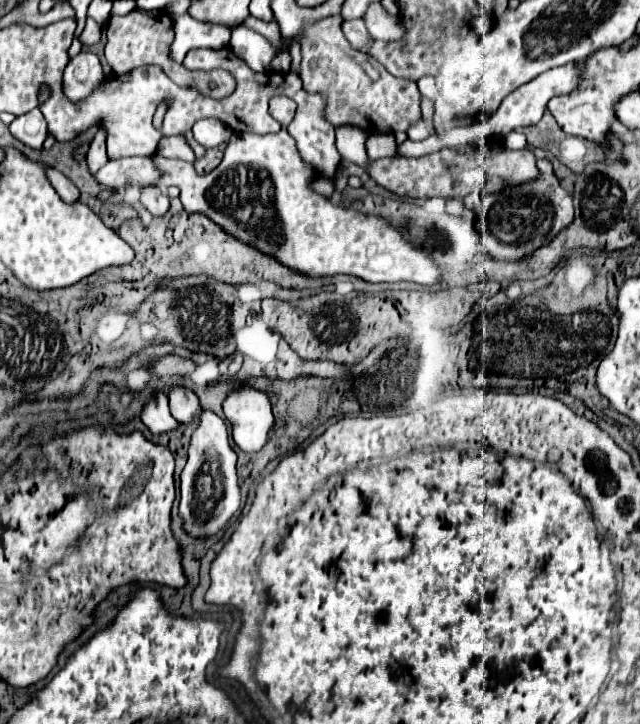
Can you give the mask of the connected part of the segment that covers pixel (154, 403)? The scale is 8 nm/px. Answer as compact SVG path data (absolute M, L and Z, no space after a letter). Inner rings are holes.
M157 394L155 400L151 400L143 412L141 412L143 424L151 430L151 434L167 434L179 428L179 422L169 412L169 400L165 394Z

